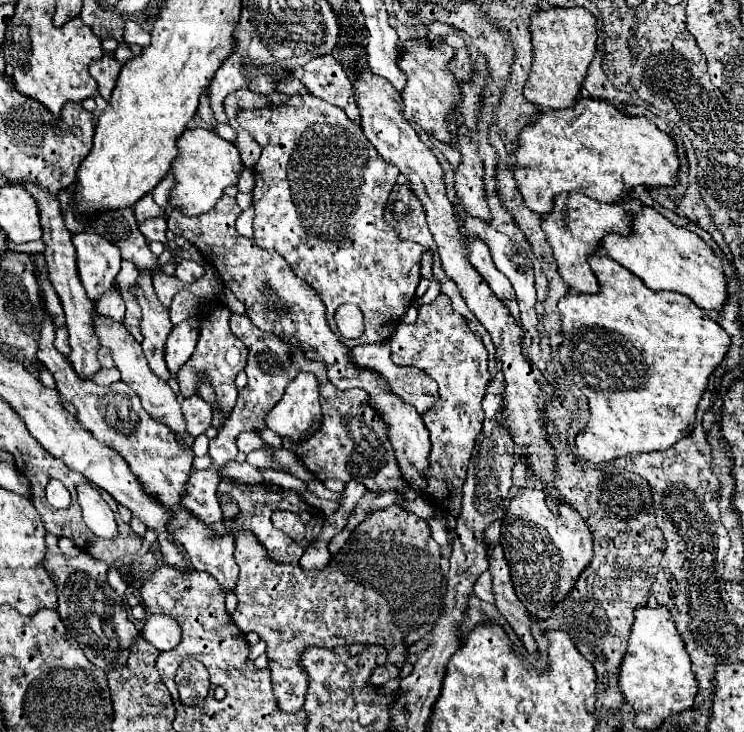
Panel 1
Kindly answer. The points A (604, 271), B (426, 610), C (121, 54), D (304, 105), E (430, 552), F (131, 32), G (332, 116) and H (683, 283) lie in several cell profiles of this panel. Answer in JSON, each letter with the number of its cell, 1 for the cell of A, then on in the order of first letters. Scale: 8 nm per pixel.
{"A":1,"B":2,"C":3,"D":4,"E":2,"F":5,"G":4,"H":6}

